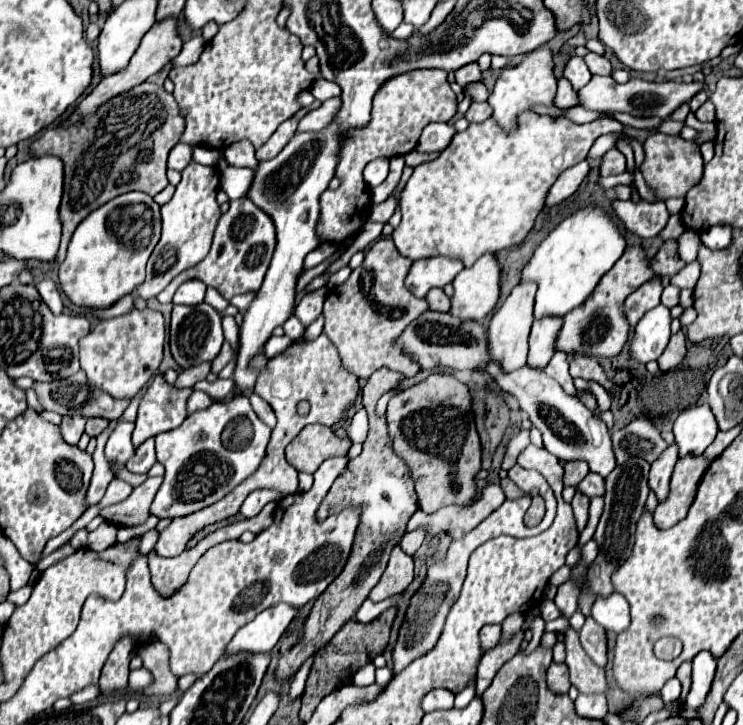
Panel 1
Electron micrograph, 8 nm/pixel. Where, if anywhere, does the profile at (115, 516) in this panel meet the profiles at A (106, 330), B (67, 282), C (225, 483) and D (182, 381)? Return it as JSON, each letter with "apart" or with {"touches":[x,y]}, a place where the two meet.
{"A":"apart","B":"apart","C":{"touches":[154,496]},"D":"apart"}

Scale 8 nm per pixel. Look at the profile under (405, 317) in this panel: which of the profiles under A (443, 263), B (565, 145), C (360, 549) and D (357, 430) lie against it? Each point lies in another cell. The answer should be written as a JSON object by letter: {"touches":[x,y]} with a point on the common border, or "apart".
{"A":{"touches":[408,288]},"B":{"touches":[398,250]},"C":{"touches":[387,368]},"D":"apart"}

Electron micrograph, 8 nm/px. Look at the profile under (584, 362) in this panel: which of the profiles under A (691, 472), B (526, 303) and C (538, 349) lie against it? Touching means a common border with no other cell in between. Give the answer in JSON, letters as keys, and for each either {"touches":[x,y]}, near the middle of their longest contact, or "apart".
{"A":"apart","B":"apart","C":"apart"}

